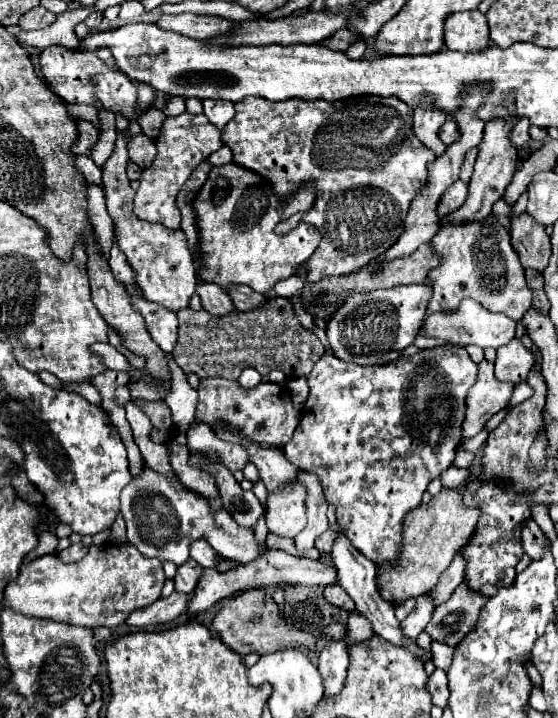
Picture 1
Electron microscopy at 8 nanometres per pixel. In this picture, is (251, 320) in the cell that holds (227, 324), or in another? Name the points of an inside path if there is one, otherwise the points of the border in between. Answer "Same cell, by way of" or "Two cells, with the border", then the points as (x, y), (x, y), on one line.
Same cell, by way of (227, 322)

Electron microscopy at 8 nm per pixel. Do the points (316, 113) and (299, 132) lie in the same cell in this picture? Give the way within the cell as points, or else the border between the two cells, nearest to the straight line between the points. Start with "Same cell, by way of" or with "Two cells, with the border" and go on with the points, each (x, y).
Same cell, by way of (304, 120)

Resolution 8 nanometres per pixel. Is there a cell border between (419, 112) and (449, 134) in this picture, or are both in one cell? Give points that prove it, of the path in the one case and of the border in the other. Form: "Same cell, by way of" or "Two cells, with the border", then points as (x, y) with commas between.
Two cells, with the border (446, 145), (438, 137), (438, 131), (440, 130), (440, 127), (446, 122), (446, 119), (450, 117)

